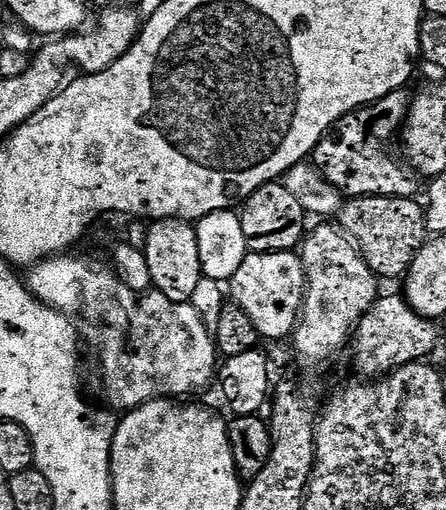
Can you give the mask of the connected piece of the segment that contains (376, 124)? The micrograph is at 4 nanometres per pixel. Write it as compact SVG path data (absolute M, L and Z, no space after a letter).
M407 87L391 92L385 100L357 108L346 114L318 142L310 160L345 197L358 196L407 196L417 195L422 177L411 164L392 153L392 143L397 143L413 93Z

